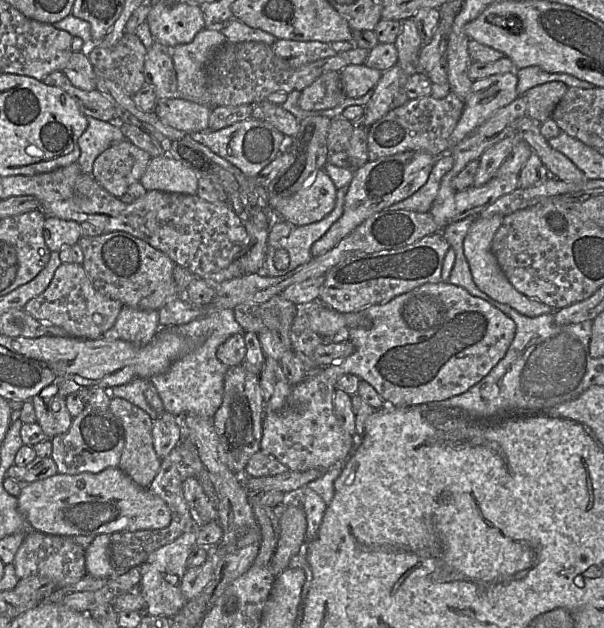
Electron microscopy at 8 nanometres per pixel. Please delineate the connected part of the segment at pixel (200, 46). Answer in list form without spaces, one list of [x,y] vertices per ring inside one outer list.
[[[205,27],[190,43],[170,47],[177,79],[176,98],[213,107],[211,96],[208,93],[207,65],[215,51],[226,42],[227,38],[220,31]]]

